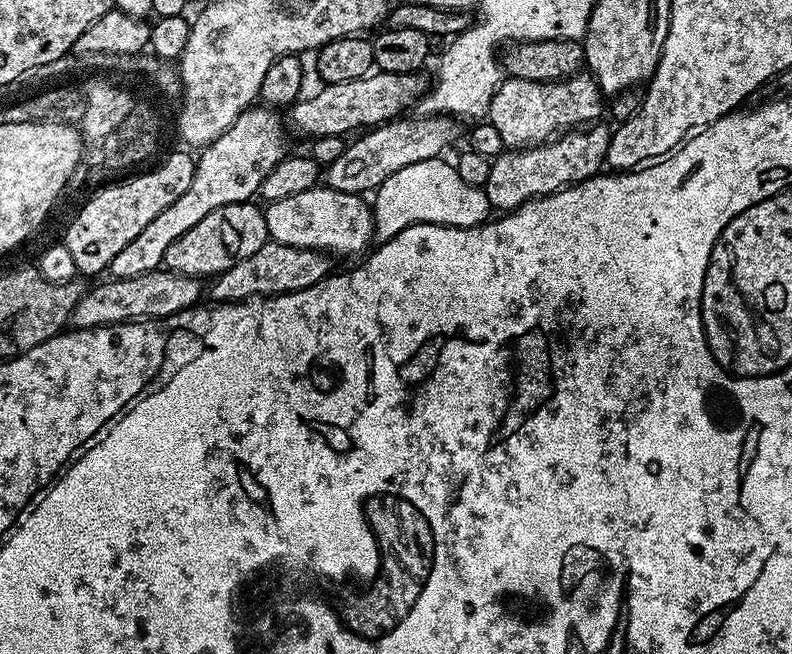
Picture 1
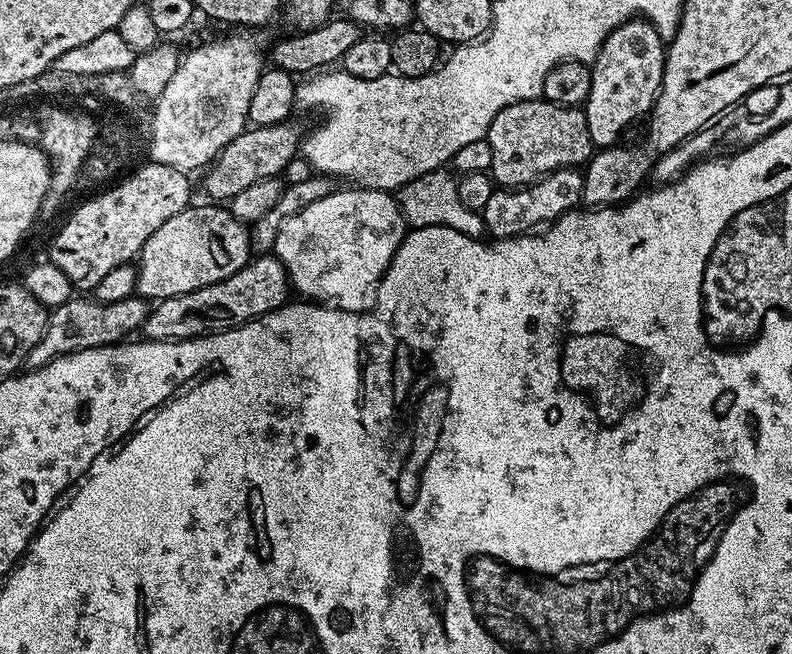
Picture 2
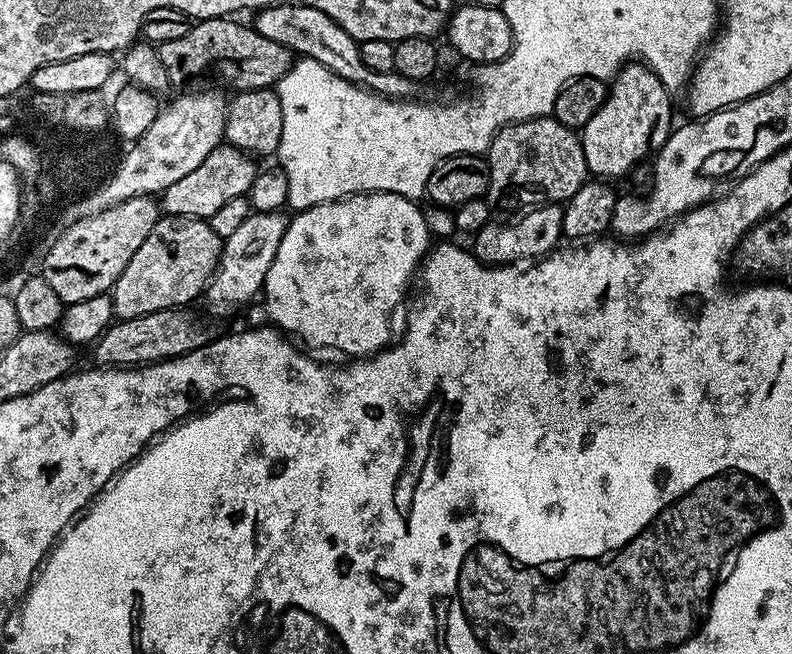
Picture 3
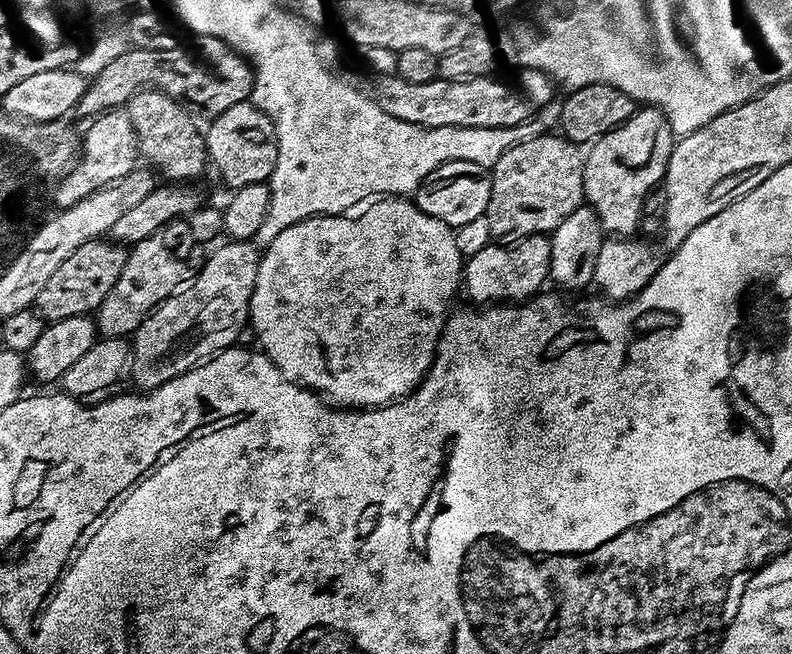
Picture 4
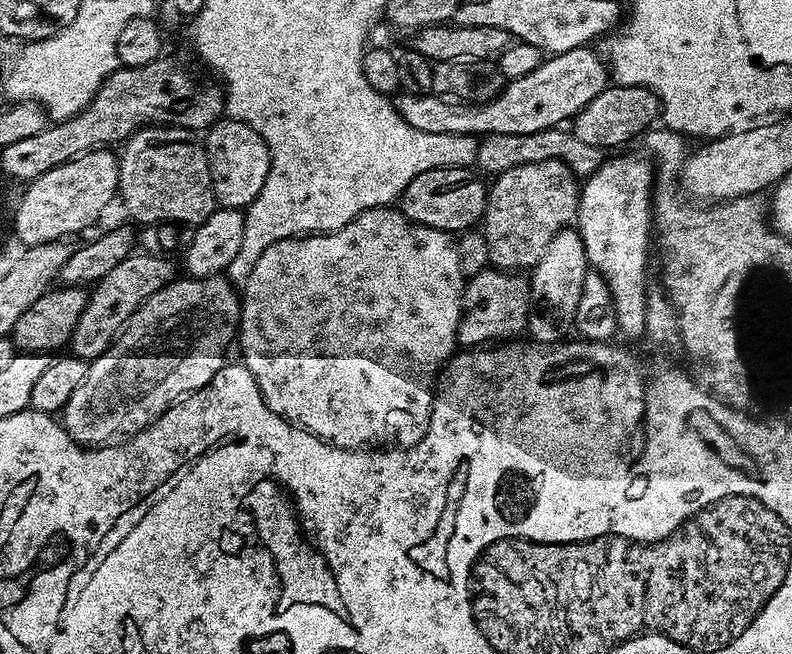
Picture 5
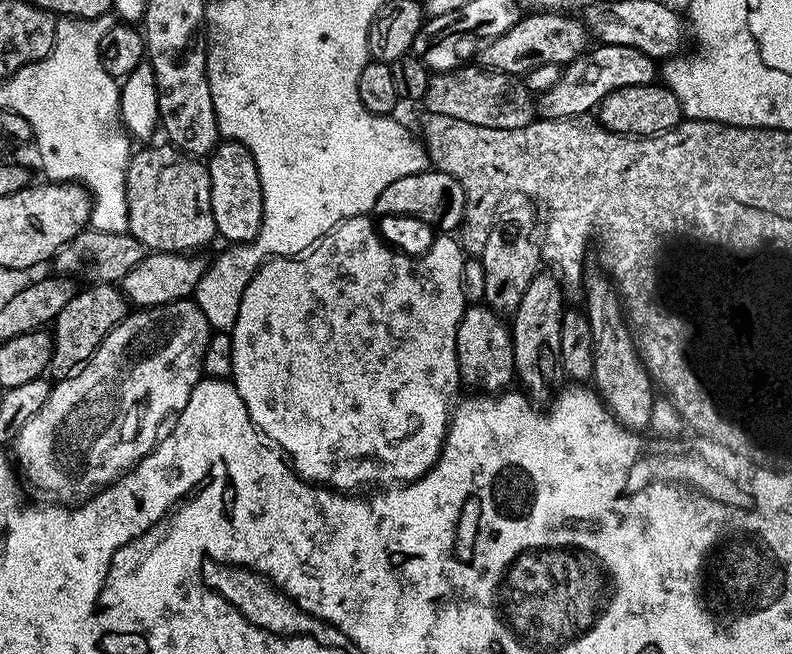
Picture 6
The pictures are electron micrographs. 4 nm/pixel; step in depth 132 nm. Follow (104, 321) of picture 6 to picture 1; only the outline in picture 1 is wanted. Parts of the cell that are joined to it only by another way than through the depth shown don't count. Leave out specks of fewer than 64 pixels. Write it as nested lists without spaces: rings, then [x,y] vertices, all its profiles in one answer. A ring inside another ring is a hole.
[[[259,203],[222,206],[206,214],[206,218],[198,222],[198,226],[190,226],[190,230],[186,230],[186,234],[182,234],[178,242],[170,245],[170,250],[166,250],[164,255],[163,267],[183,276],[212,278],[238,266],[238,262],[250,258],[250,254],[258,254],[258,250],[262,250],[262,246],[269,243],[269,240],[264,208]]]

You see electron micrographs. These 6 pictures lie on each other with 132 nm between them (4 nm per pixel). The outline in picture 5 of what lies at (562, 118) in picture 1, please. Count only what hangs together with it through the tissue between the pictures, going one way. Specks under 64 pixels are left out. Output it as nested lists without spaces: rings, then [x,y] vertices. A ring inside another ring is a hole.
[[[543,160],[516,164],[493,180],[496,181],[488,188],[488,204],[482,217],[489,265],[501,272],[531,270],[542,258],[546,246],[550,246],[554,234],[575,221],[581,190],[578,177],[562,160]]]

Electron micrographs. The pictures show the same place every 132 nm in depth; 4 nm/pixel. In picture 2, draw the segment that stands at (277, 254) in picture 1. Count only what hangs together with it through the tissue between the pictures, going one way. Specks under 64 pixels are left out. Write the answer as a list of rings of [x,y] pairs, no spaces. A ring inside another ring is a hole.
[[[260,254],[249,259],[245,268],[230,274],[230,278],[222,278],[222,282],[159,301],[144,320],[142,332],[150,340],[193,340],[195,336],[225,332],[227,328],[237,328],[247,320],[264,316],[289,303],[288,292],[290,285],[284,263],[275,255]]]

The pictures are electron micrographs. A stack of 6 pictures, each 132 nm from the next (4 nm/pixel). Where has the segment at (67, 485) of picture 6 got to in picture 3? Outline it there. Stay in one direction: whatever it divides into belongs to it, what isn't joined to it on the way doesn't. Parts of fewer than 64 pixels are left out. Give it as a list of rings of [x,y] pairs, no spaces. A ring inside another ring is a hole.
[[[249,211],[246,222],[234,229],[234,234],[223,237],[220,261],[216,264],[216,273],[206,289],[206,300],[212,303],[212,312],[224,316],[235,310],[239,304],[248,304],[261,295],[266,273],[274,254],[278,254],[278,245],[282,243],[282,234],[286,234],[289,217],[283,211]]]

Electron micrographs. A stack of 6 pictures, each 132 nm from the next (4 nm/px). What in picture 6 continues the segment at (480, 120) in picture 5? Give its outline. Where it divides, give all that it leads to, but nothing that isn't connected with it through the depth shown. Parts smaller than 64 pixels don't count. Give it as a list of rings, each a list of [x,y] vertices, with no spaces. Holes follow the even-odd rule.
[[[597,43],[585,50],[578,58],[563,65],[558,82],[554,82],[550,90],[539,93],[538,112],[541,117],[549,120],[583,116],[591,113],[614,90],[622,90],[626,86],[650,84],[657,79],[657,76],[657,61],[651,56],[642,54],[642,50],[634,46]]]

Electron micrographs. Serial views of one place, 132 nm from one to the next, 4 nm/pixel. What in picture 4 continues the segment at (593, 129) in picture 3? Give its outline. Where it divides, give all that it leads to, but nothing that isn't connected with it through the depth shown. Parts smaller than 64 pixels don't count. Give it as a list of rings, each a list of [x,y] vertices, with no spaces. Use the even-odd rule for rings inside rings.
[[[651,106],[637,107],[632,117],[600,136],[587,149],[584,158],[584,198],[596,211],[605,233],[628,238],[640,224],[648,191],[663,181],[674,137],[664,115]]]

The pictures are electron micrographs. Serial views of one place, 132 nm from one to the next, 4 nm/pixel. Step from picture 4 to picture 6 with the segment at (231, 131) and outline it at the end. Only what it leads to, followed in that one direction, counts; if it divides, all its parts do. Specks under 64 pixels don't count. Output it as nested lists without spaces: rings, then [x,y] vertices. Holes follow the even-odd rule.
[[[224,140],[217,144],[206,163],[210,174],[210,210],[214,214],[217,233],[225,236],[229,245],[247,244],[258,234],[264,213],[262,182],[250,150],[239,140]]]

